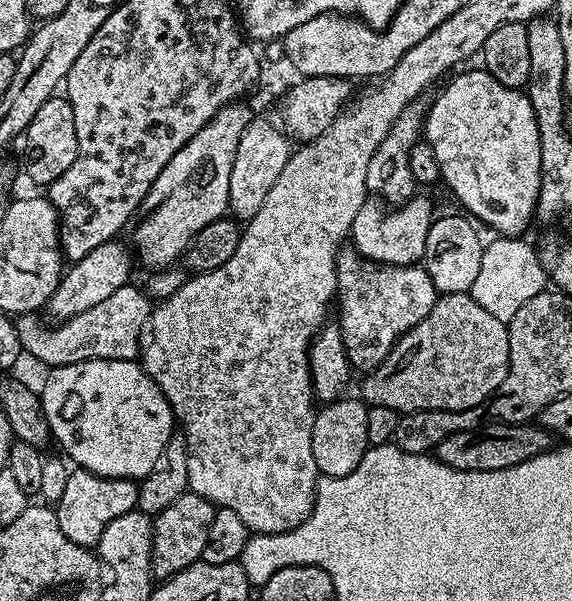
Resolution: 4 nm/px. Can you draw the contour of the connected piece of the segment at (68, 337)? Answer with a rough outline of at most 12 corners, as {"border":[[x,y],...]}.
{"border":[[131,283],[55,324],[19,316],[46,367],[135,360],[152,301]]}

